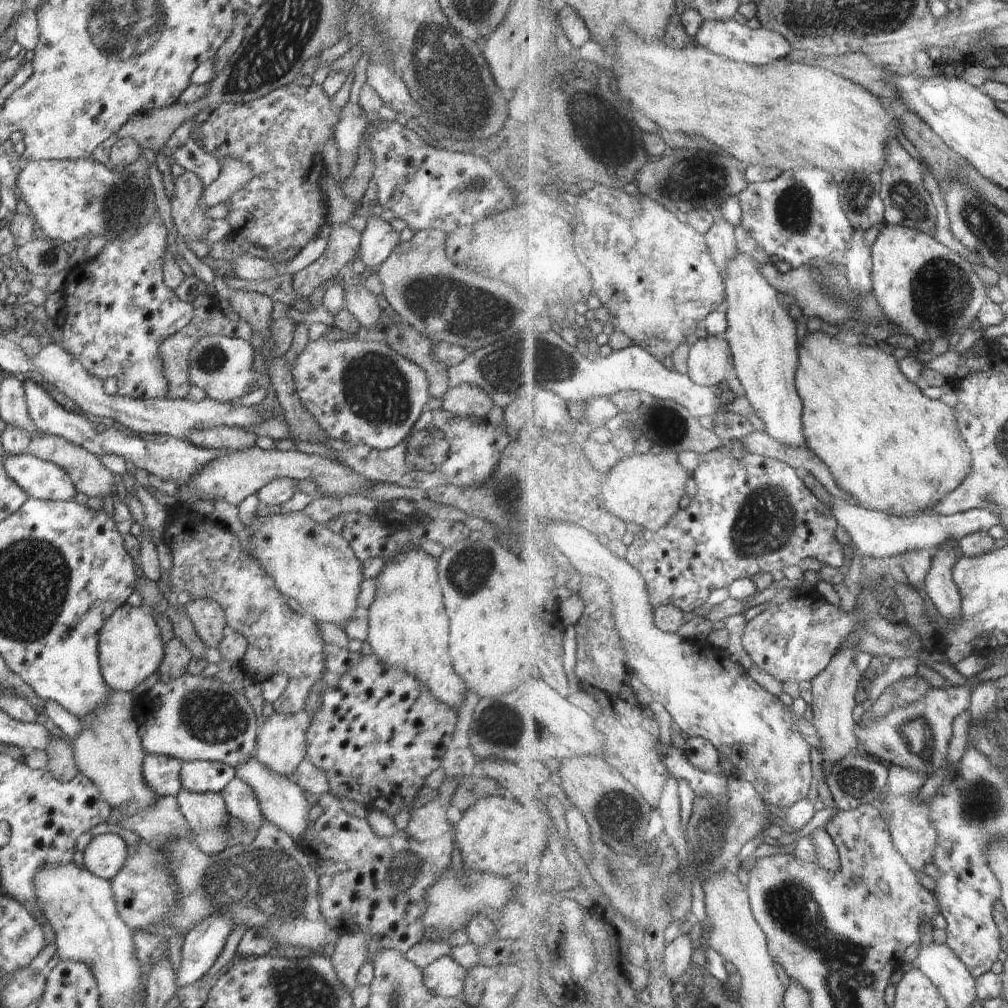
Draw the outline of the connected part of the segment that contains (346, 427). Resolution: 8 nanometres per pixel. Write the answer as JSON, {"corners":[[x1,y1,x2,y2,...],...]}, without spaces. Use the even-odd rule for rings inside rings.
{"corners":[[324,337,308,341,290,376,295,395,328,438,362,443,373,449,398,446,410,434,429,400,424,370,394,352,386,341,330,342]]}

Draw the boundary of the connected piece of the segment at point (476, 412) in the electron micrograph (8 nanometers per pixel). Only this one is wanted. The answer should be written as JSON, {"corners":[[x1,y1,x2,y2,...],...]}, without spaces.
{"corners":[[468,384,450,387,441,399,442,409,454,414,454,416,464,418,484,419,495,405,486,392,476,386,468,386]]}

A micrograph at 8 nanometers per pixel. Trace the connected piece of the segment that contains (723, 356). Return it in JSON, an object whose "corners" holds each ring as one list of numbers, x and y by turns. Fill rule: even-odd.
{"corners":[[709,334,691,348,688,376,696,384,716,386,730,380,730,360,734,360,734,354,727,340]]}

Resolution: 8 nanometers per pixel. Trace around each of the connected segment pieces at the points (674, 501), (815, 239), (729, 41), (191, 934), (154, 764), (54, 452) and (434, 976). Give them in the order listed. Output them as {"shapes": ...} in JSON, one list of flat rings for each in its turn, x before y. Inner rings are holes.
{"shapes":[[[655,449,626,457,608,474,602,506,626,522,634,520,640,528,657,531,668,526,680,512,682,497,693,480,692,473,678,461,678,455,672,450]],[[798,170,786,172,772,182,749,183,739,195,743,228,767,251,775,262,788,262,794,269,810,266,814,259,824,259,832,266,846,266,853,238,853,223,846,214,840,186,826,170]],[[734,18,732,20,705,21,700,34,696,36,696,40,702,46,714,50,716,54,722,54,730,60,746,62,746,64,772,64,780,58,786,58,794,50,792,42,783,34,763,26,757,29,750,28,750,26,744,25]],[[212,914,189,930,182,944,182,960,176,972,177,986,198,982,214,966,226,946,234,920,222,914]],[[146,753,142,762,142,778,157,795,176,797,183,788,180,782,181,768,181,760]],[[40,431,40,438,32,438,28,450,36,458,44,460,44,462,52,462,58,468,62,468,70,476,77,492,86,494,88,498,92,498,93,496,94,498,96,496,98,498,104,498,106,494,115,492,114,474,108,470,100,459,84,450,84,448,76,446,76,444,72,444,60,436,54,436]],[[449,955,423,968,422,974,424,986,430,994,446,998,458,998,462,994,466,969]]]}

